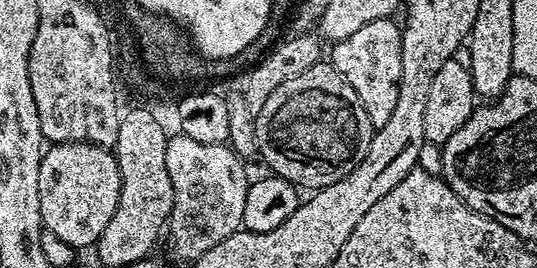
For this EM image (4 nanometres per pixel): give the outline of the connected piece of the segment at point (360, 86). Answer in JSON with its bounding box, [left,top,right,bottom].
[331,18,404,129]

